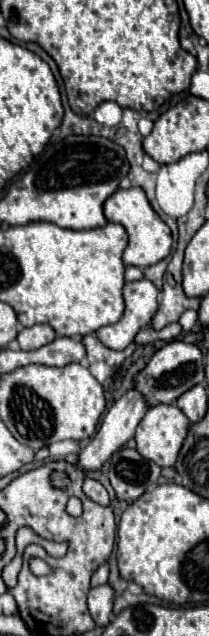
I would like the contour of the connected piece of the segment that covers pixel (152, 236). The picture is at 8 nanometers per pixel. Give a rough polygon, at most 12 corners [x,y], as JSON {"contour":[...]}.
{"contour":[[140,187],[104,203],[108,221],[130,241],[126,265],[146,267],[168,257],[170,227]]}

